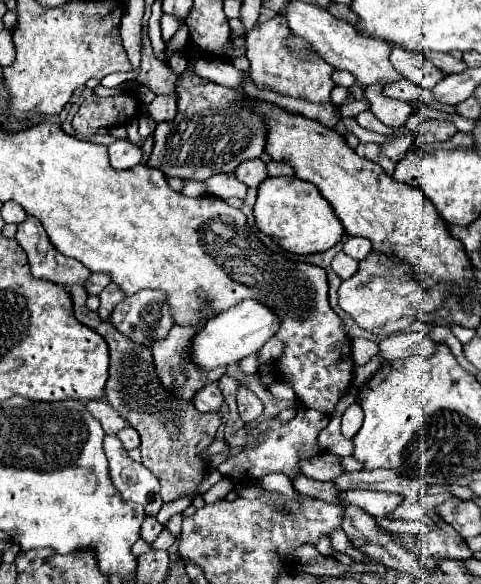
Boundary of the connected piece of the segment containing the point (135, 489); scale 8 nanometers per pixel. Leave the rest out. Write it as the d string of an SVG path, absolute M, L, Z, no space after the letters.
M106 436L102 446L108 456L112 482L122 498L142 504L148 516L156 516L164 504L160 498L158 478L154 478L152 472L146 470L140 462L130 460L116 436Z

